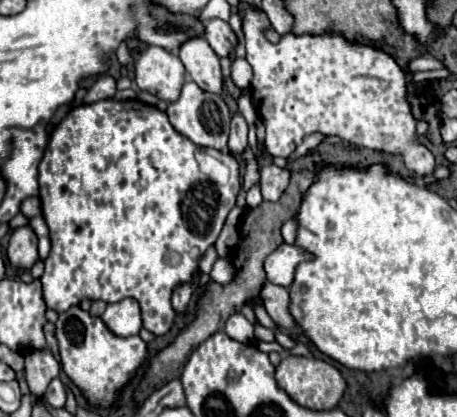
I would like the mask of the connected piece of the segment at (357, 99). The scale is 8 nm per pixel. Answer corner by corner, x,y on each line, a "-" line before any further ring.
286,34
278,44
262,42
254,48
244,42
244,46
246,60
254,68
252,102
266,124
264,144
272,156
286,158
304,136
324,132
372,150
410,152
408,170
420,176
436,168
432,152
416,142
416,120
406,102
406,74
386,52
332,34

